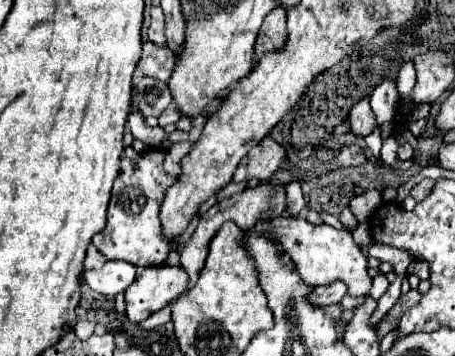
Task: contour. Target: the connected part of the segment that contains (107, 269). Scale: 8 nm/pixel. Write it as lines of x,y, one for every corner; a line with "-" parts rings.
106,261
102,269
84,271
82,281
96,293
114,297
136,279
136,267
126,261

